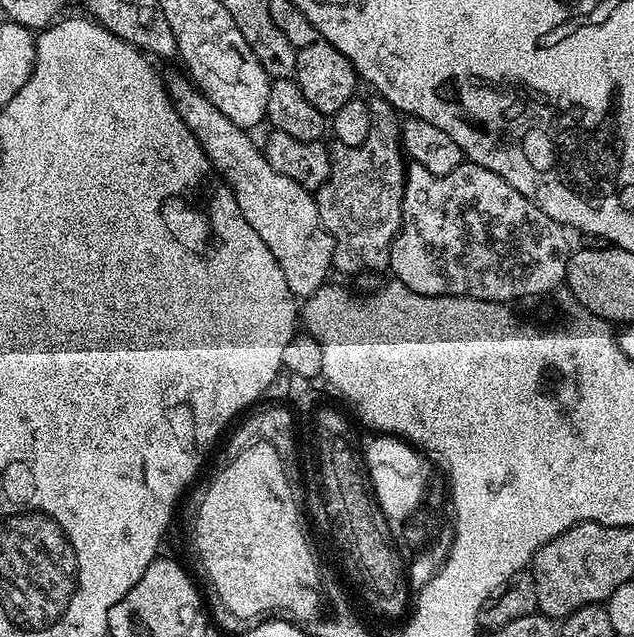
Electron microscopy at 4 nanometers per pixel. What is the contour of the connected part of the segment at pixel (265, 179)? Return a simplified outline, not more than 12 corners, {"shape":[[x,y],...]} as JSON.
{"shape":[[195,84],[177,114],[270,246],[289,293],[329,283],[334,242],[315,195],[278,174]]}

